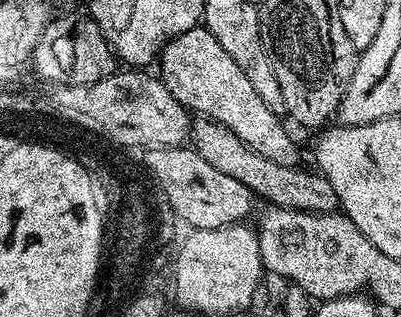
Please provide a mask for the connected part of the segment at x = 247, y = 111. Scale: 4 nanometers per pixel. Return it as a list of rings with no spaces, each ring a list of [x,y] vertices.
[[[205,25],[188,29],[186,33],[171,39],[160,52],[161,63],[160,78],[163,85],[187,112],[224,125],[236,133],[236,137],[240,137],[248,149],[260,153],[260,157],[268,161],[276,161],[285,167],[293,167],[299,162],[298,147],[293,137],[282,128],[283,116],[264,105],[260,93],[256,93],[248,77],[244,77],[240,65],[236,65],[236,61],[224,53],[220,41],[208,33]]]

